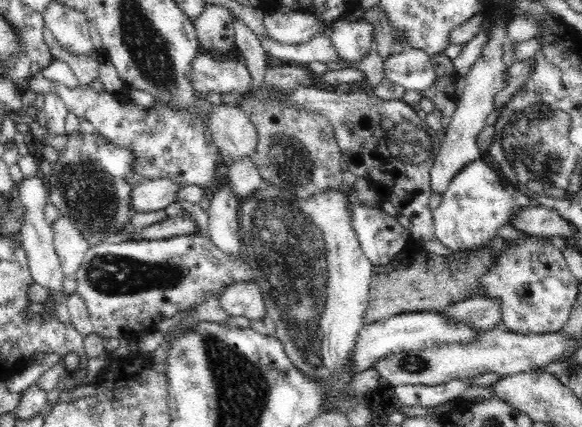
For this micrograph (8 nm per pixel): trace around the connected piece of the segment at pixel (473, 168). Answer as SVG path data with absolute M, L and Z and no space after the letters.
M486 152L464 165L448 183L439 205L432 209L435 238L453 252L485 247L493 237L497 237L501 227L511 225L517 211L535 205L530 193L520 189L505 174L501 175L501 170L493 165L495 162Z

